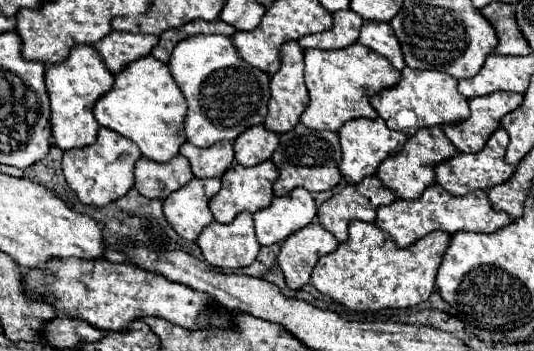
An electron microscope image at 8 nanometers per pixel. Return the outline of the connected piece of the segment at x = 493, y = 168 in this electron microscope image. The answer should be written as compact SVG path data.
M500 127L500 129L496 129L492 133L492 137L488 139L488 143L484 145L482 151L478 151L478 153L458 153L452 159L440 163L436 167L438 185L442 185L452 195L466 195L466 193L472 193L474 189L490 189L494 185L504 183L506 179L512 177L512 173L516 169L514 165L508 165L504 161L504 153L506 153L508 141L510 141L508 133Z

